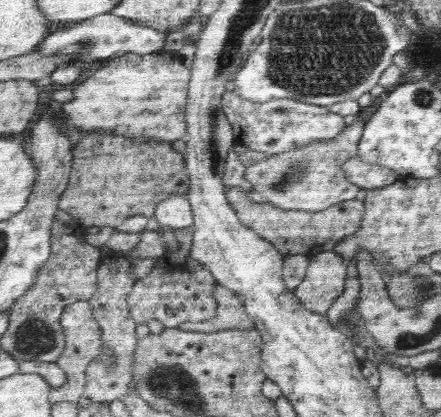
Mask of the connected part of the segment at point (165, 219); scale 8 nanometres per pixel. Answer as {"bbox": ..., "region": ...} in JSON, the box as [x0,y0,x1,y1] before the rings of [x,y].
{"bbox":[154,197,194,228],"region":[[[170,197],[159,202],[154,215],[161,227],[188,228],[194,223],[194,215],[187,197]]]}

